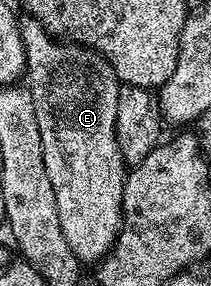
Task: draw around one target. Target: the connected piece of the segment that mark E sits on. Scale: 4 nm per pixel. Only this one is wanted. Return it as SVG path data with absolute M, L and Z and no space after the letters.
M31 18L21 19L19 26L22 46L26 50L26 87L34 102L38 134L42 134L42 158L46 162L50 186L54 186L58 222L62 222L62 235L77 260L92 266L111 252L124 222L126 165L116 141L118 94L122 85L110 62L93 48L57 38Z

